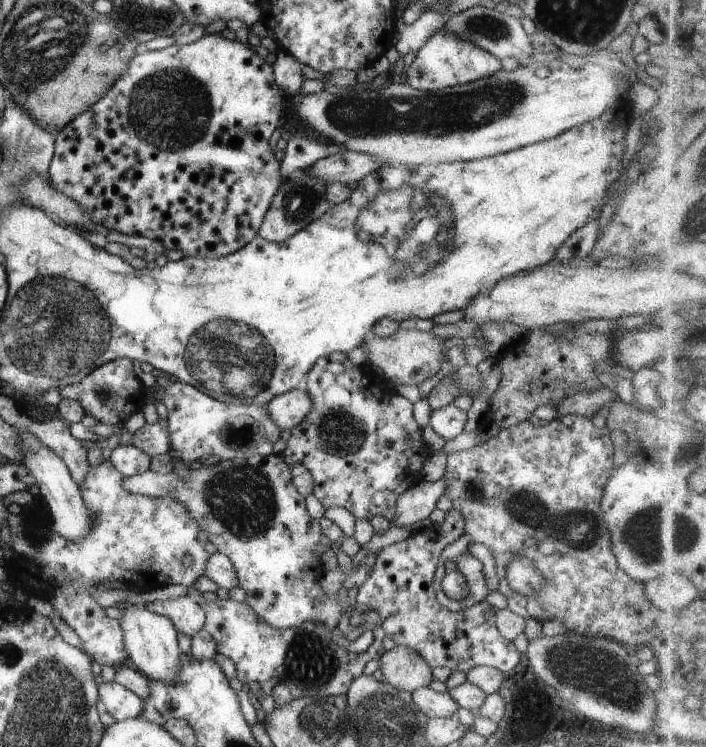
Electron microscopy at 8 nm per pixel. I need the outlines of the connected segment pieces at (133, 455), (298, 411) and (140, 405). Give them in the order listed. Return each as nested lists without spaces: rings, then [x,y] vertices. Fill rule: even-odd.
[[[118,445],[113,451],[107,452],[107,457],[125,478],[148,471],[152,462],[149,454],[132,445]]]
[[[302,380],[296,388],[272,398],[266,408],[270,418],[280,426],[280,430],[291,430],[298,426],[312,410],[306,381]]]
[[[119,358],[114,362],[107,362],[90,372],[80,382],[63,386],[60,389],[62,399],[78,402],[86,416],[91,416],[106,425],[125,423],[132,414],[142,411],[146,402],[146,386],[134,372],[134,361],[128,358]]]

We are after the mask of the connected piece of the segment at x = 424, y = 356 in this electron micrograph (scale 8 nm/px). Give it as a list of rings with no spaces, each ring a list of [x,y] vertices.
[[[399,328],[386,338],[380,338],[371,333],[366,340],[358,346],[366,351],[366,368],[380,369],[395,386],[402,384],[414,384],[419,386],[428,378],[432,378],[442,368],[442,362],[446,359],[447,350],[444,348],[444,341],[431,331],[420,331],[418,329]]]

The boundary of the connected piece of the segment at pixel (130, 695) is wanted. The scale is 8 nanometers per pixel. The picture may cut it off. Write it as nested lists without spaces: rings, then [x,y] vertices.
[[[116,681],[102,683],[98,698],[101,710],[108,712],[116,721],[133,719],[142,714],[143,698]]]

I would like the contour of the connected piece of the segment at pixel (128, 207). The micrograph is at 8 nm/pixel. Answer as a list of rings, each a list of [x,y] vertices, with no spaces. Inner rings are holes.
[[[221,33],[206,34],[191,44],[175,43],[153,51],[142,49],[130,60],[128,70],[114,82],[106,96],[57,131],[54,156],[47,175],[56,190],[78,202],[78,206],[90,214],[90,222],[106,232],[116,230],[121,234],[145,236],[160,242],[168,250],[178,250],[182,258],[222,258],[238,252],[254,240],[278,188],[287,179],[282,175],[280,162],[276,160],[270,146],[270,138],[285,113],[286,100],[285,94],[276,84],[273,65],[266,62],[255,47],[249,48],[248,44],[225,38]]]

